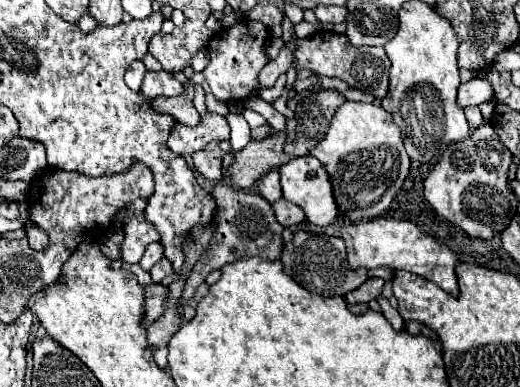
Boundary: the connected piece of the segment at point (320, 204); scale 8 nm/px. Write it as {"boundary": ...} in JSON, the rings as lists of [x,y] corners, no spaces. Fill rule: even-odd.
{"boundary":[[[311,155],[295,157],[295,159],[287,161],[285,165],[281,165],[277,171],[281,175],[283,197],[287,201],[299,205],[305,211],[307,221],[311,221],[313,225],[319,225],[319,227],[327,227],[337,219],[337,205],[335,205],[335,199],[333,199],[329,175],[327,175],[325,167],[315,157],[311,157]]]}

